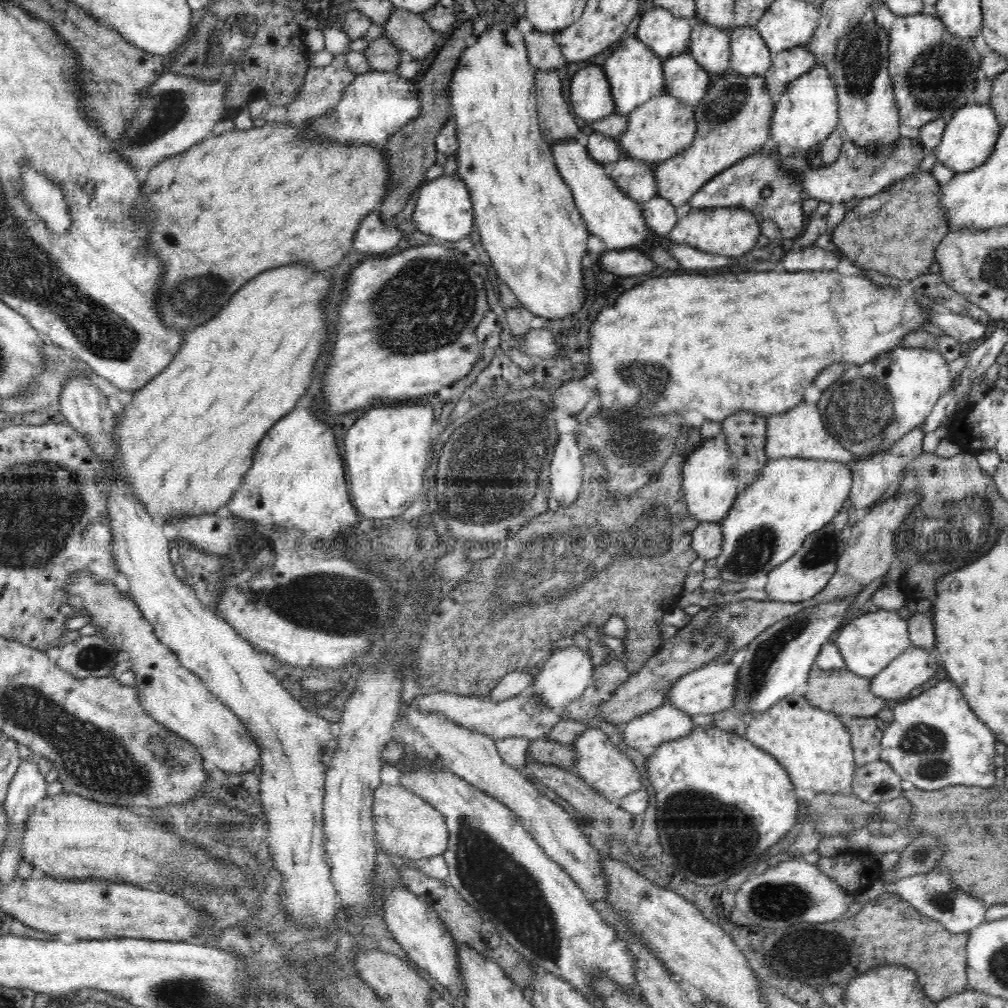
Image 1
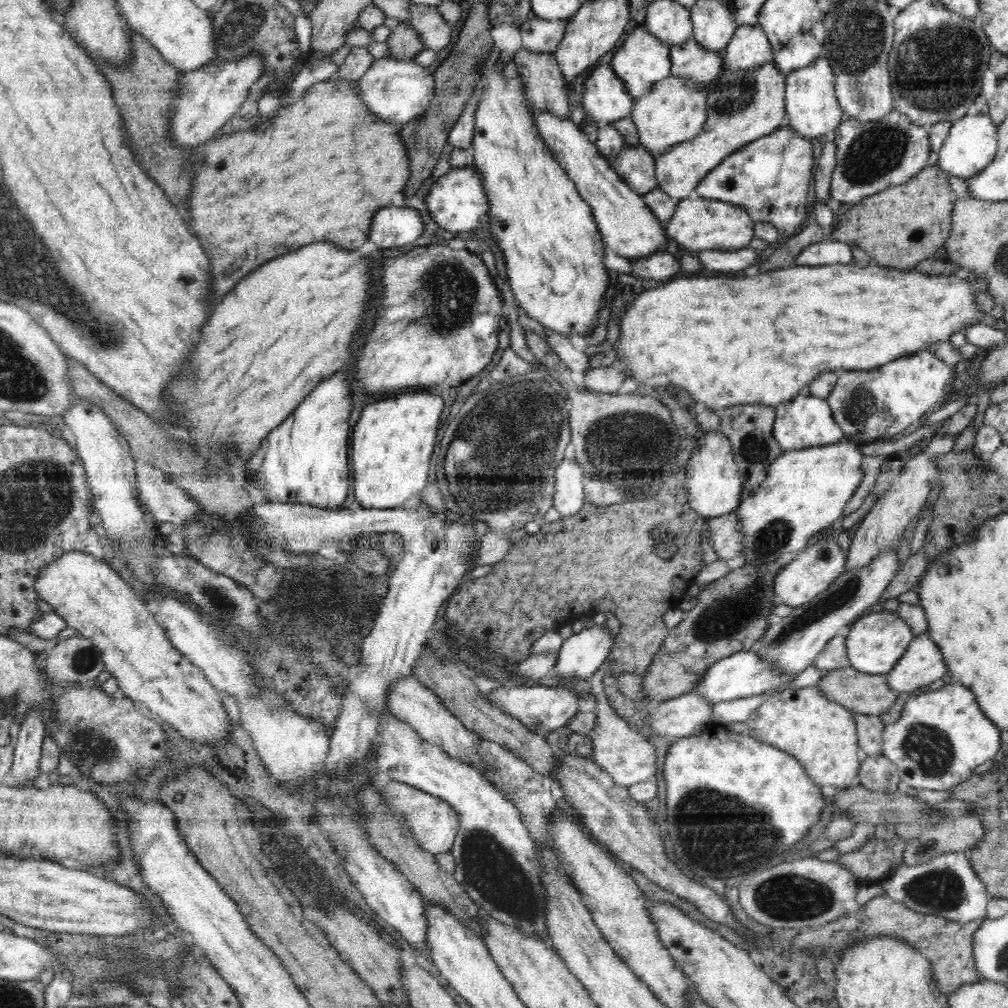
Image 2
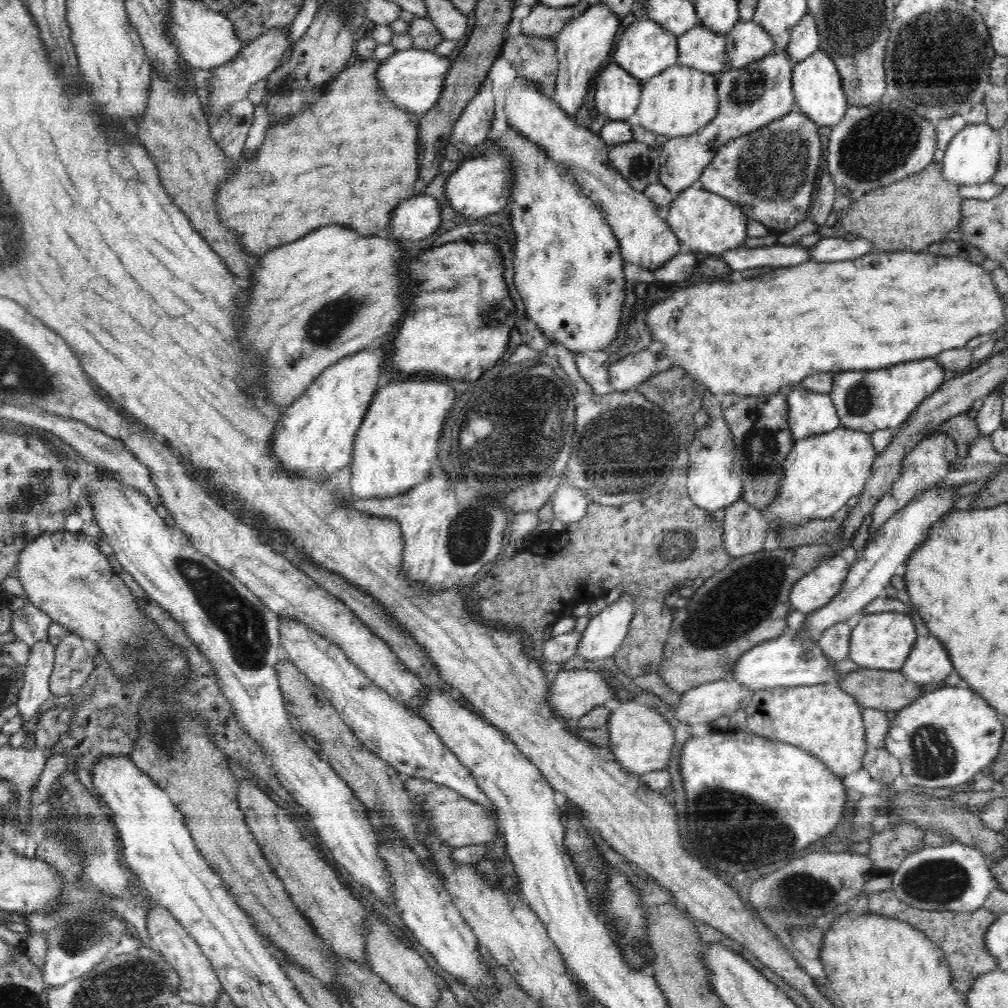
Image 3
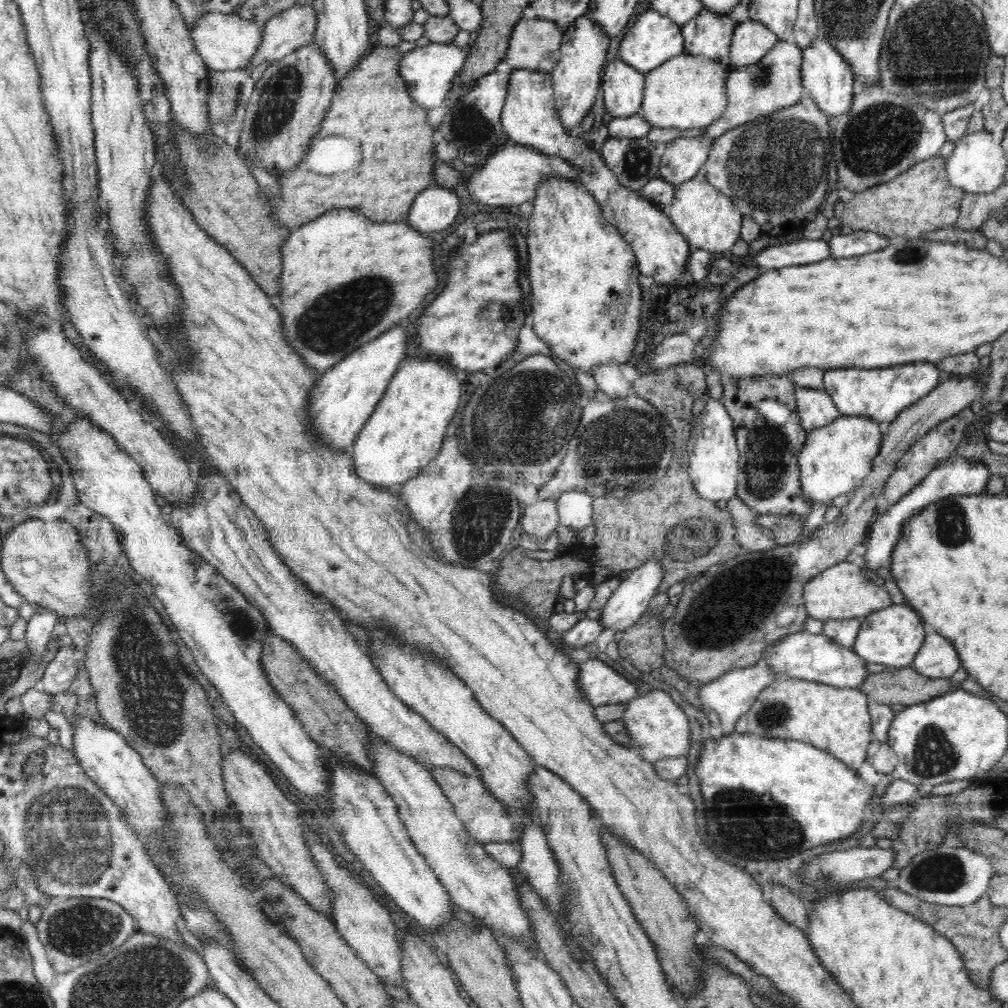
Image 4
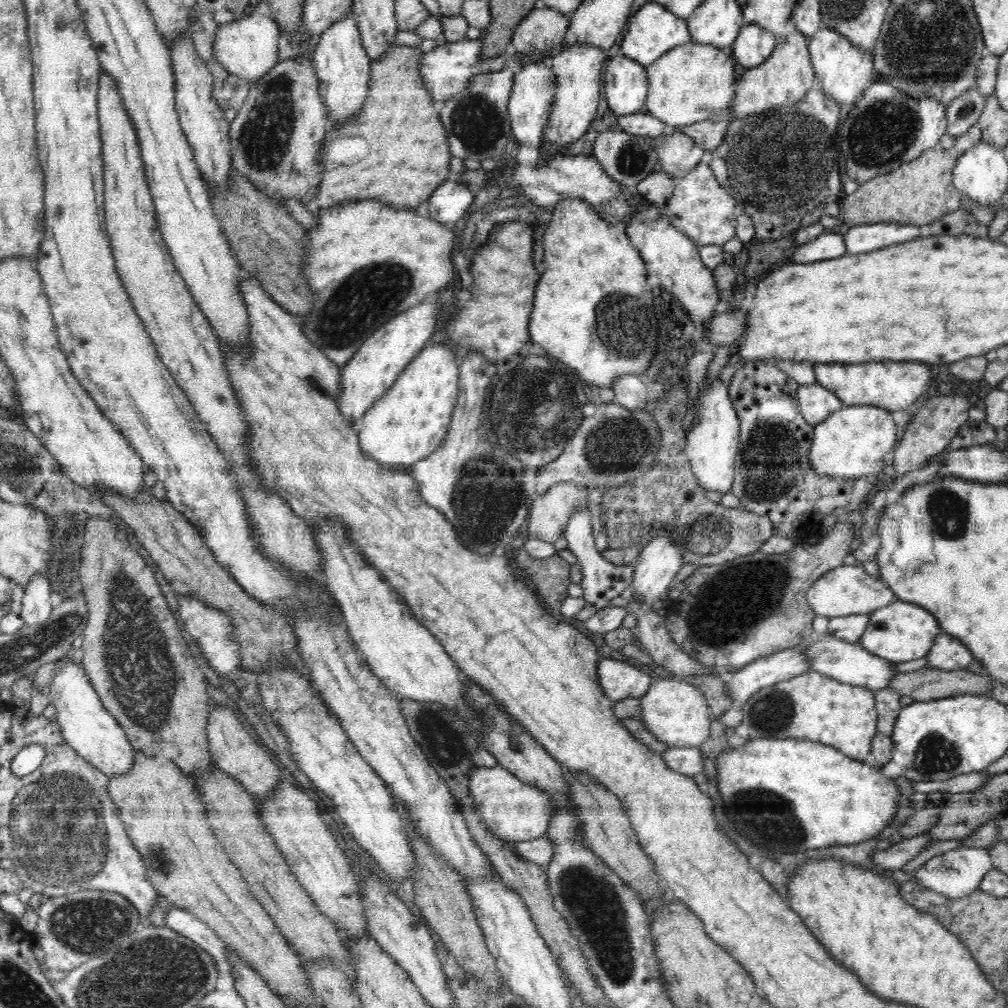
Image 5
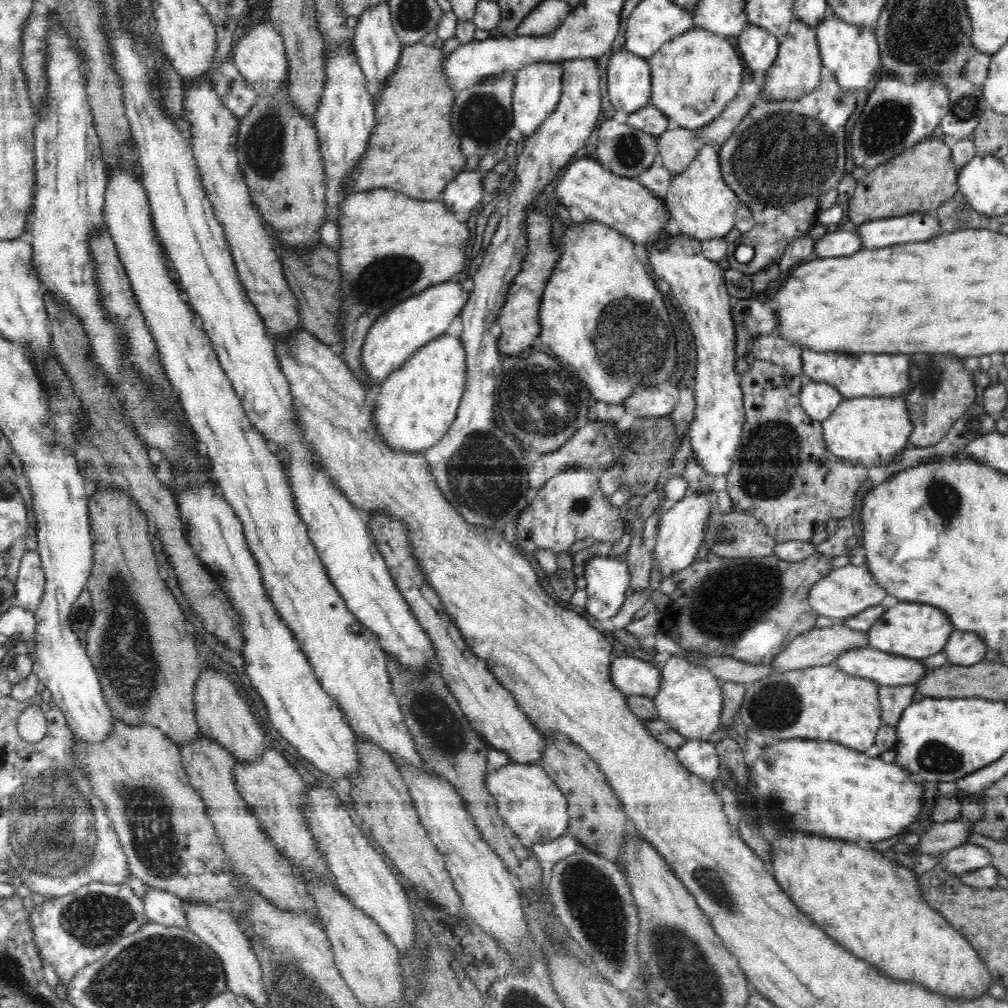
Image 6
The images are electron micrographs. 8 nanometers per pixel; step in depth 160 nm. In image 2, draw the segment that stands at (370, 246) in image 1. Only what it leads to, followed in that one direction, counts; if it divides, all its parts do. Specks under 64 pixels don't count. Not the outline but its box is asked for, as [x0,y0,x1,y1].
[367,206,422,248]

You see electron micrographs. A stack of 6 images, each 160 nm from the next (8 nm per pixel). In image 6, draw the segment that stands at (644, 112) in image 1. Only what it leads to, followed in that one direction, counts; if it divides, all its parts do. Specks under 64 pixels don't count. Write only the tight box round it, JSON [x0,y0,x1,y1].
[647,28,743,131]

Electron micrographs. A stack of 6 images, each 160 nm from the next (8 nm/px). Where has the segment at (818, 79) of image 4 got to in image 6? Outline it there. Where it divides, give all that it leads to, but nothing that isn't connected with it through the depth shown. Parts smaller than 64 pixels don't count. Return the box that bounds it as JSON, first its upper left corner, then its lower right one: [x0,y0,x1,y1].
[815,14,880,91]

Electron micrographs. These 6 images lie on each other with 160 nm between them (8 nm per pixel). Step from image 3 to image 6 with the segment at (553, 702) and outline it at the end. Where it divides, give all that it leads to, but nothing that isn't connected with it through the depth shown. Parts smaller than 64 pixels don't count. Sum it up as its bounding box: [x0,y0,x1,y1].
[610,656,662,697]

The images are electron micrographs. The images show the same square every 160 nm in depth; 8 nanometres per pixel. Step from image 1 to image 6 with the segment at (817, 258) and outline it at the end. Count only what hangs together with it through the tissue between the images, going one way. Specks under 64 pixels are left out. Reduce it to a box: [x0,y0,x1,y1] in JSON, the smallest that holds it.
[857,213,940,249]

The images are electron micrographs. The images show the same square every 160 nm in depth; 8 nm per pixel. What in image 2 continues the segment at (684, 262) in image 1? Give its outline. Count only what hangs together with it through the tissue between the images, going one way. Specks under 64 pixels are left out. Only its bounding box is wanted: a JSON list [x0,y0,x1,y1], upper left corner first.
[698,248,759,272]

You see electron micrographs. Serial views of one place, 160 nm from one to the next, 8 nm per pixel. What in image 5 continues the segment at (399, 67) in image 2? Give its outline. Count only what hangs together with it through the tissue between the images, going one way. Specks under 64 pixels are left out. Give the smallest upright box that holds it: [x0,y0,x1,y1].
[419,39,503,104]

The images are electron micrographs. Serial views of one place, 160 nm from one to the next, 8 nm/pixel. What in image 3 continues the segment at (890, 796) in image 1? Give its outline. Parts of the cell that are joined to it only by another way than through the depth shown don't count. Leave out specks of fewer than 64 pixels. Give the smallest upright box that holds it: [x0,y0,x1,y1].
[862,748,901,785]

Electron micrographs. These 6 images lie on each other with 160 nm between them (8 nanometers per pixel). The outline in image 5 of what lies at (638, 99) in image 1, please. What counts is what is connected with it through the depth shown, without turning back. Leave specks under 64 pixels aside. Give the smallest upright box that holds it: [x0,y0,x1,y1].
[619,1,691,67]

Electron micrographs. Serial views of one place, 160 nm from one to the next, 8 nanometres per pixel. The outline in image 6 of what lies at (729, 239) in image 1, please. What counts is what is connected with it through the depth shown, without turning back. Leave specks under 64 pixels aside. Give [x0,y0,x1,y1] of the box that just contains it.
[665,144,740,242]

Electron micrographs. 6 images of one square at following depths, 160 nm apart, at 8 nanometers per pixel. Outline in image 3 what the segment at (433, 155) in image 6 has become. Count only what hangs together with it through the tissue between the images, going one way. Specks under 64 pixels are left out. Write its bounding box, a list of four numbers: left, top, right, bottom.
[216,57,419,258]

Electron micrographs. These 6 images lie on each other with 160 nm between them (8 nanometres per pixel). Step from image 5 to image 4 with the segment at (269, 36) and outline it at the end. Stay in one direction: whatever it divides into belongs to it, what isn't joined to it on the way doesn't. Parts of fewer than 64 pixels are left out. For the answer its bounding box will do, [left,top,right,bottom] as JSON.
[190,12,264,73]

